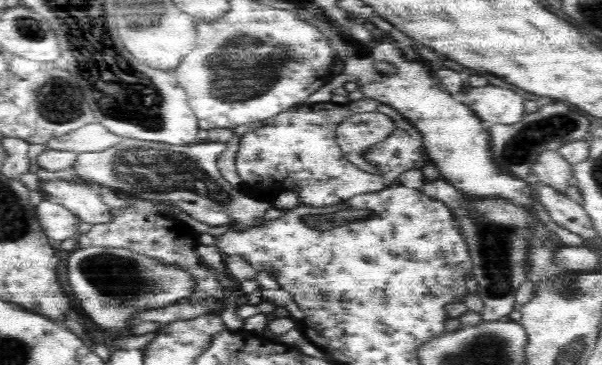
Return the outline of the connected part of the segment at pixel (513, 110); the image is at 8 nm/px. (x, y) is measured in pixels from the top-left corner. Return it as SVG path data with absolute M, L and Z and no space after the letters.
M500 86L472 88L468 94L460 94L462 104L468 104L476 116L494 124L516 124L524 116L524 98L514 90Z

